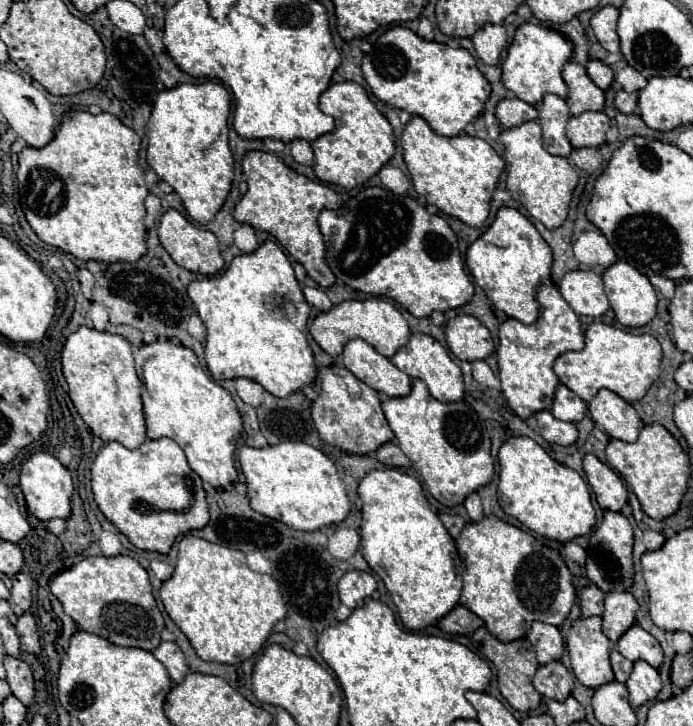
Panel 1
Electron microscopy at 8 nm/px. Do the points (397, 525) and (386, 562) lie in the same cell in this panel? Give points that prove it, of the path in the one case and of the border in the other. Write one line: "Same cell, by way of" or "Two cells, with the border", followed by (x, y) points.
Same cell, by way of (387, 552)

